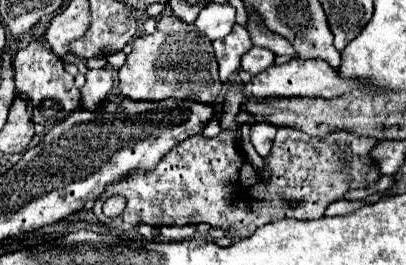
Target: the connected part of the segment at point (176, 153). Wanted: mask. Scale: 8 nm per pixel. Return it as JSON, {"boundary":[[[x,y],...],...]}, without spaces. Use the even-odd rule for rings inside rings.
{"boundary":[[[281,126],[265,166],[269,178],[261,174],[245,156],[241,140],[235,130],[221,130],[219,136],[207,138],[195,134],[177,144],[151,172],[135,172],[119,184],[111,184],[103,198],[93,206],[93,214],[107,226],[133,232],[139,224],[159,226],[185,226],[207,222],[229,232],[233,238],[247,238],[259,224],[275,222],[281,218],[311,220],[321,218],[327,206],[341,200],[345,192],[369,188],[379,182],[379,166],[371,158],[371,150],[379,144],[371,136],[355,136],[347,130],[331,130],[325,138],[307,136],[289,126]],[[121,194],[127,206],[121,216],[107,218],[101,210],[109,196]],[[291,202],[297,202],[295,208]]]}

